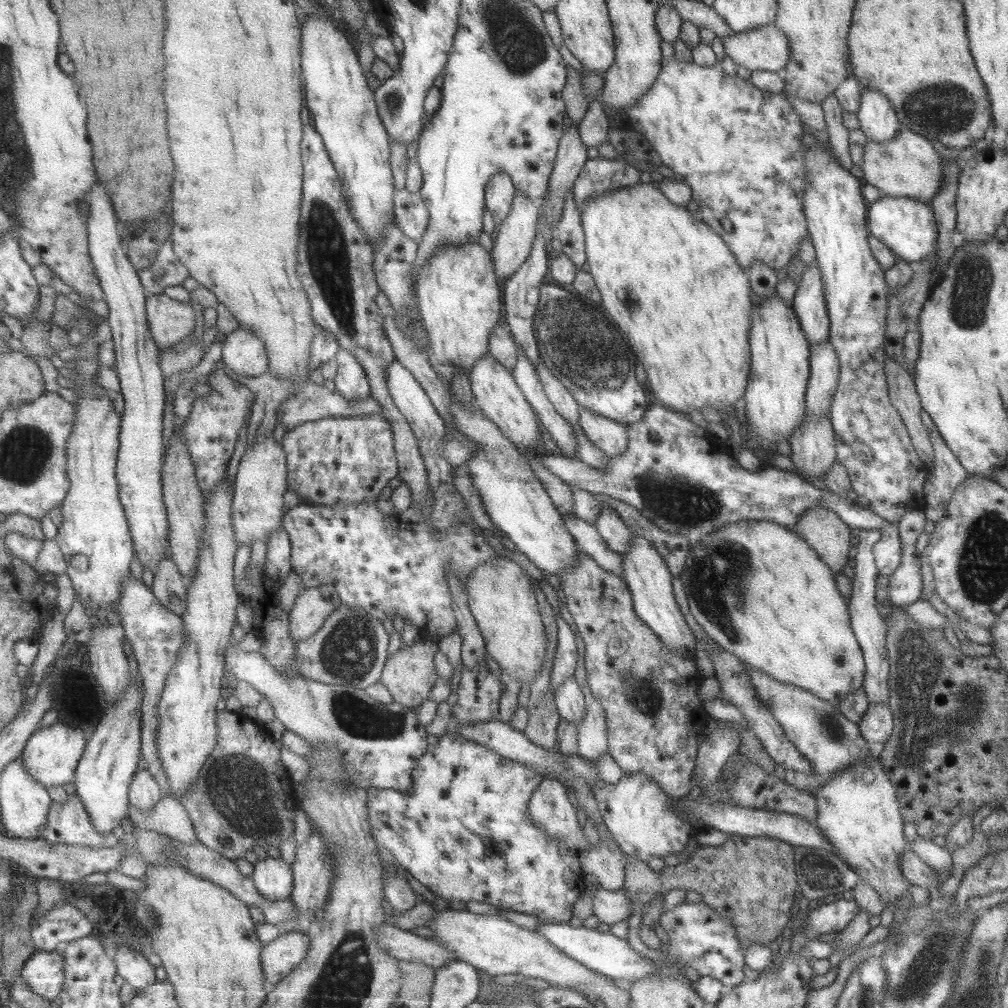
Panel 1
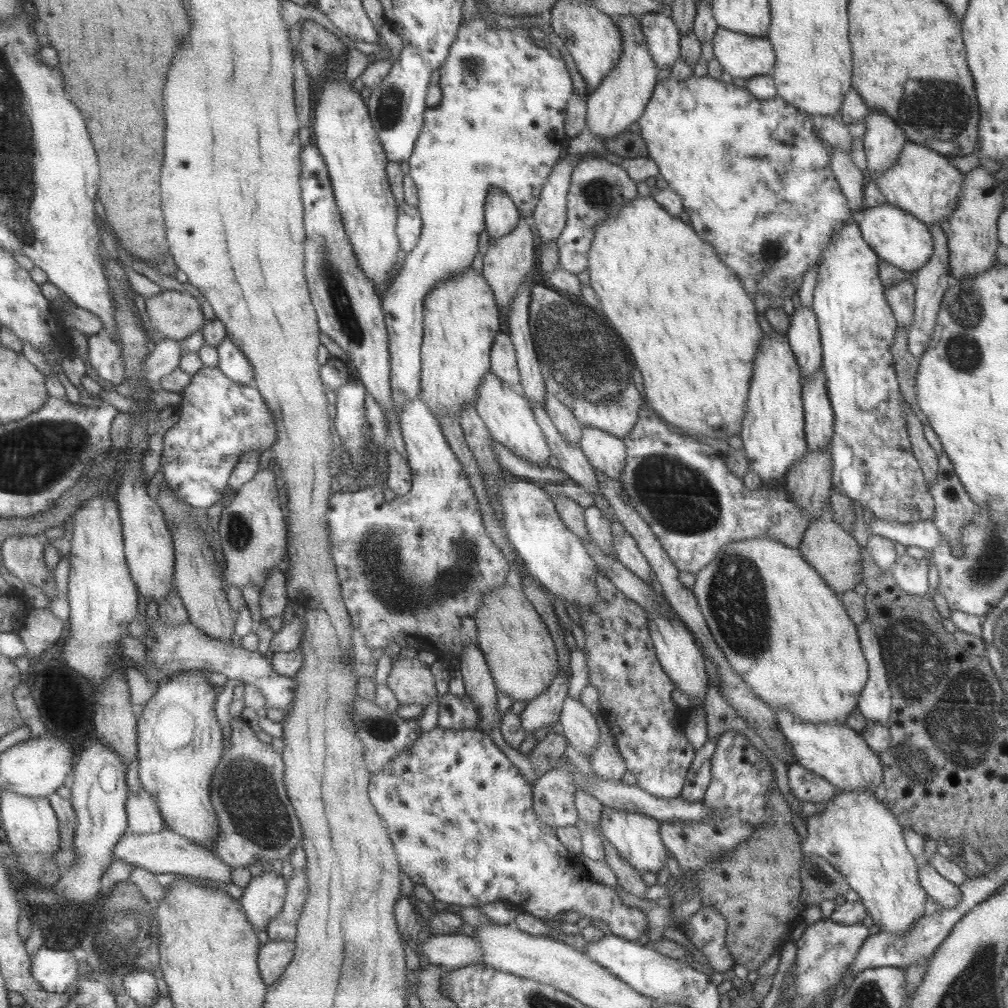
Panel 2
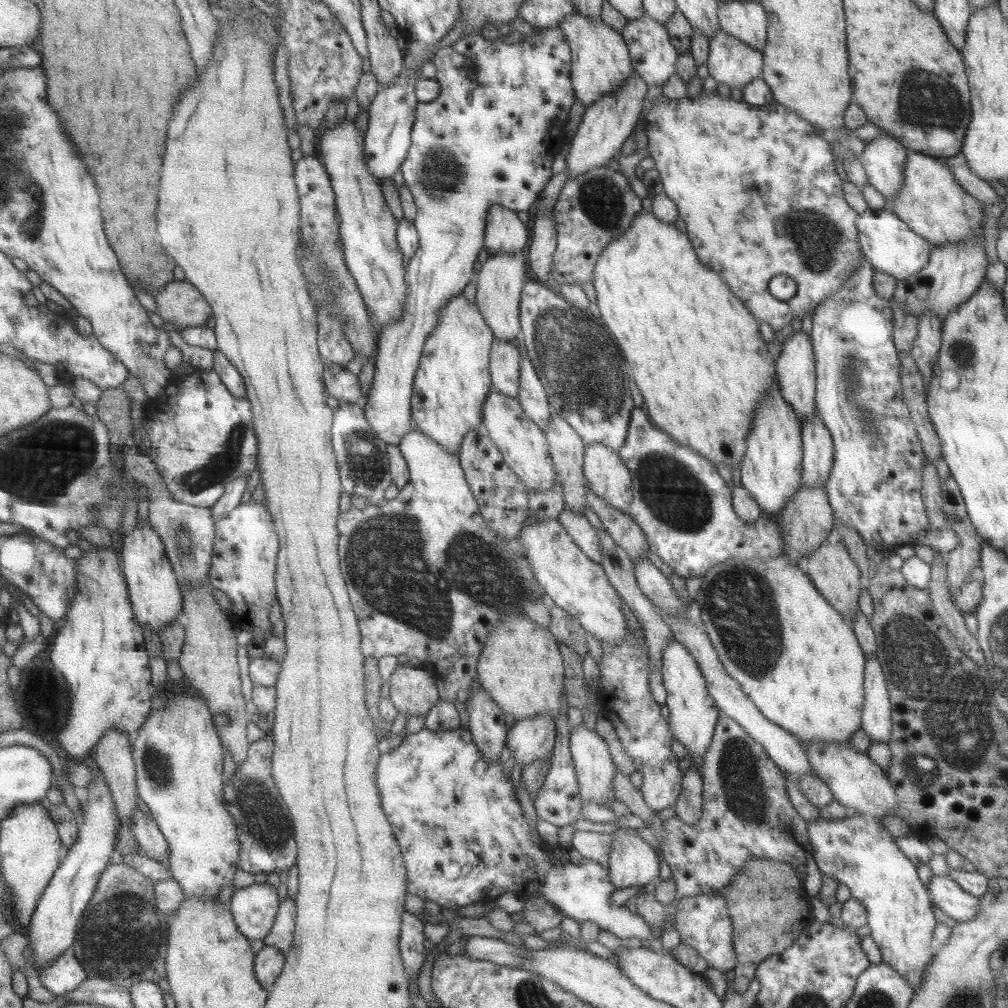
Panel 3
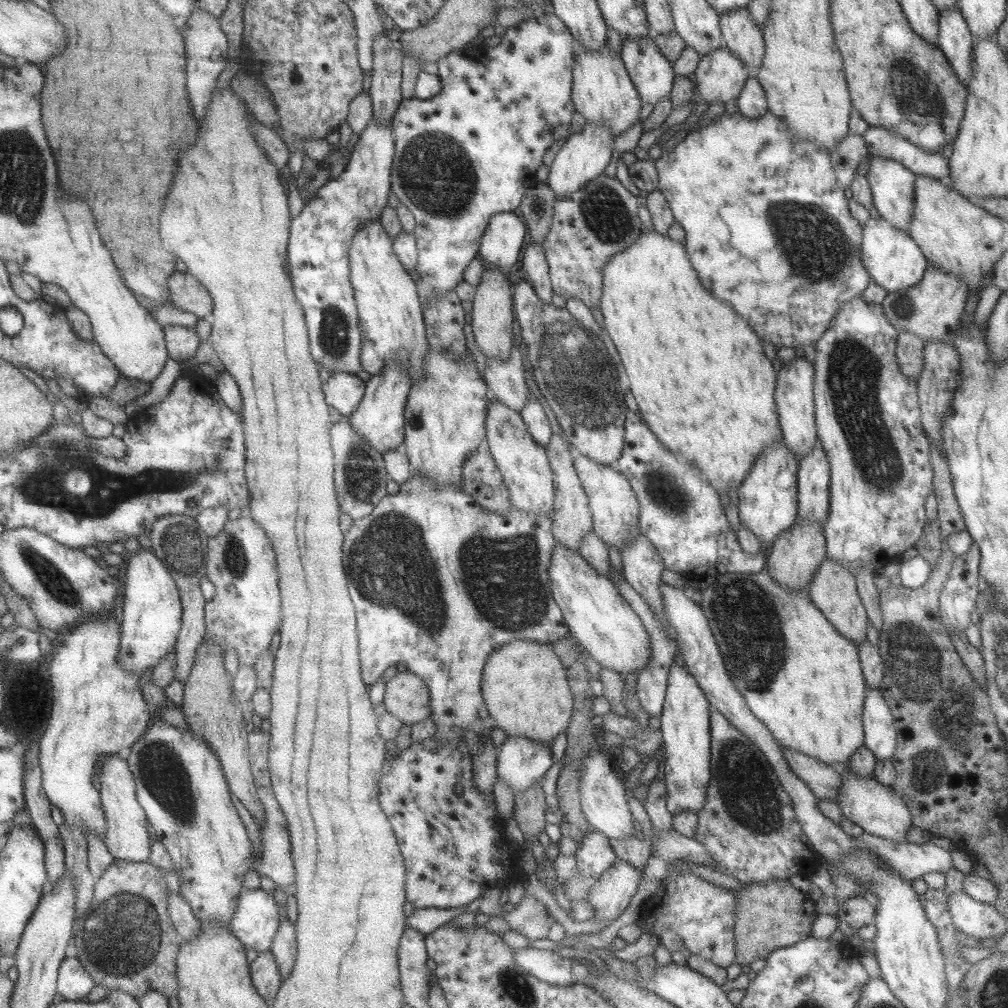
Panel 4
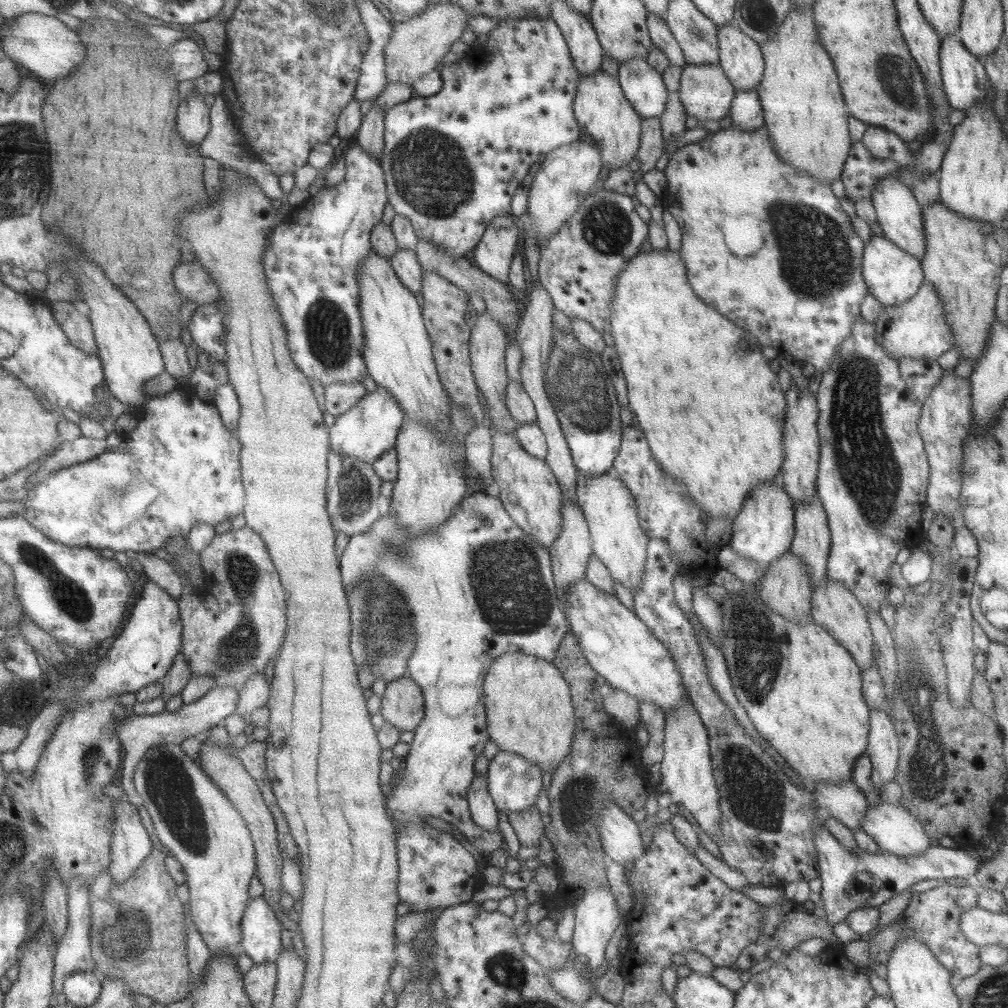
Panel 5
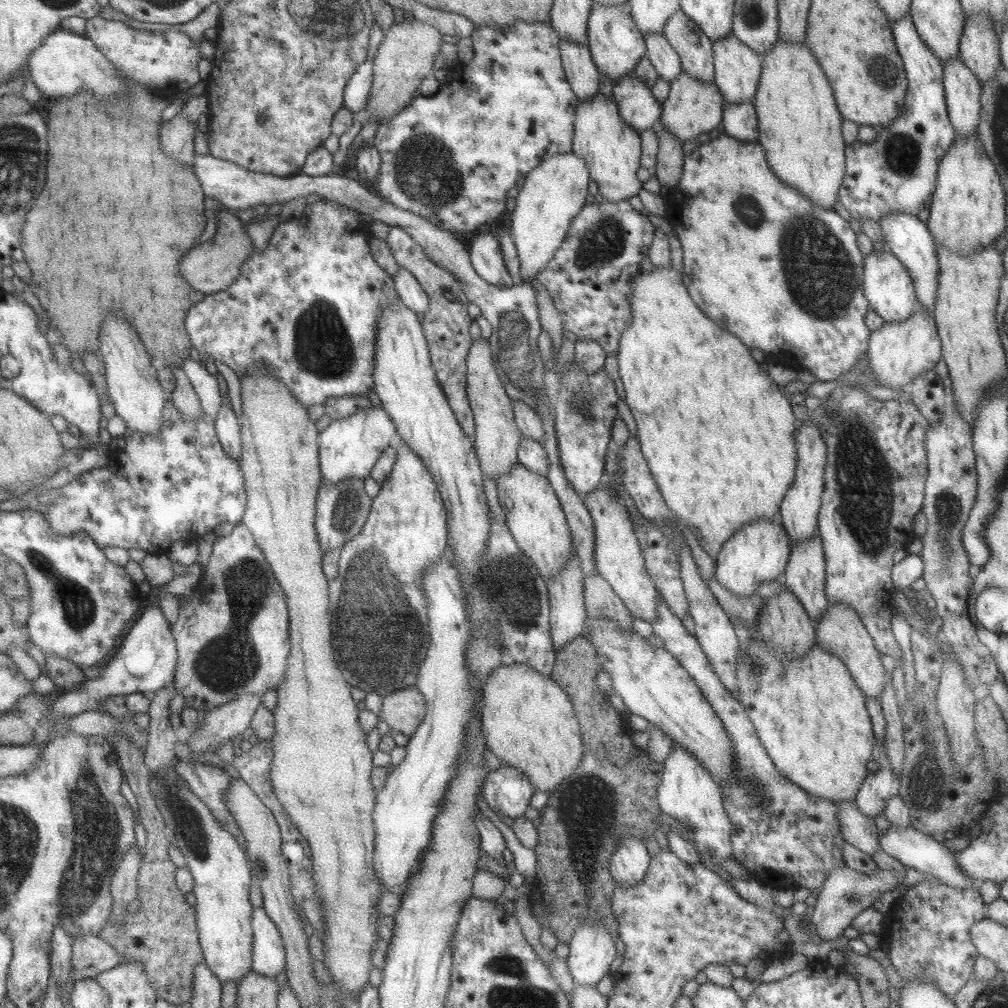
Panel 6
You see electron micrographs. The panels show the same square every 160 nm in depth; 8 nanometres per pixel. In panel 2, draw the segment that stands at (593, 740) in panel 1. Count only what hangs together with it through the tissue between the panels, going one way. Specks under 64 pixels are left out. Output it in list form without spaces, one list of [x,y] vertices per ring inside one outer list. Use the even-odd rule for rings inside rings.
[[[600,710],[595,715],[595,720],[599,727],[599,738],[596,748],[589,756],[591,768],[594,774],[603,780],[622,782],[626,766],[618,753],[609,725]]]

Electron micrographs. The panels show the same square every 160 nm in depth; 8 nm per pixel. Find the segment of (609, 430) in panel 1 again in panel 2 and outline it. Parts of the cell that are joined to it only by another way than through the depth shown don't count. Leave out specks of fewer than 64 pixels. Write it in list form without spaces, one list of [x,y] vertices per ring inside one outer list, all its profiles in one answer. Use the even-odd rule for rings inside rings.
[[[583,427],[579,446],[594,471],[600,470],[611,480],[620,480],[621,471],[626,463],[623,440],[598,429]]]

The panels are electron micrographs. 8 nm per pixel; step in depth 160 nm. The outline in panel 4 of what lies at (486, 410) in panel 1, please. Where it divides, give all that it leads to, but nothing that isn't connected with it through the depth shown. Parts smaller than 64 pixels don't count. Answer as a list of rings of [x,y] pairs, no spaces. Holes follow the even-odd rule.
[[[498,401],[488,404],[485,412],[485,429],[486,436],[483,446],[490,452],[497,470],[501,473],[501,482],[507,487],[511,507],[529,515],[552,515],[554,488],[546,449],[531,439],[531,434],[527,433],[527,427],[525,427],[520,414]]]

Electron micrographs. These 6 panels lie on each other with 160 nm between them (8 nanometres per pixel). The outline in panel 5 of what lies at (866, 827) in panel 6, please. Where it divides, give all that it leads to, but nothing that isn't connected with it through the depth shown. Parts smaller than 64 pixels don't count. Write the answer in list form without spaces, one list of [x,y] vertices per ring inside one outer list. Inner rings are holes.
[[[851,779],[839,784],[816,782],[811,792],[814,794],[816,806],[825,808],[831,818],[850,831],[862,828],[867,802],[862,790]]]

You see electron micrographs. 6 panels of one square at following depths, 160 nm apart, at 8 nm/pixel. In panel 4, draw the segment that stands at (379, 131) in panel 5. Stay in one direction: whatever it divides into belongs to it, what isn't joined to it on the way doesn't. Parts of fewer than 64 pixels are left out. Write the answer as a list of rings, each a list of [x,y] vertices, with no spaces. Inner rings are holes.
[[[386,32],[378,34],[372,44],[372,71],[368,95],[372,104],[372,120],[378,120],[382,124],[390,122],[390,118],[397,110],[402,96],[400,82],[402,79],[402,52],[398,41],[390,41]]]

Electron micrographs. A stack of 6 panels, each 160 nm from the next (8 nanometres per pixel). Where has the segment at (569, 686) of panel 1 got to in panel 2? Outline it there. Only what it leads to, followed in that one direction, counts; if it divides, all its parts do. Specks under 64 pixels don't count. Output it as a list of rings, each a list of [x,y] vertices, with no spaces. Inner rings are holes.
[[[566,696],[558,718],[563,729],[566,742],[575,750],[589,759],[592,750],[596,748],[599,738],[599,727],[595,717],[583,707],[579,700]]]

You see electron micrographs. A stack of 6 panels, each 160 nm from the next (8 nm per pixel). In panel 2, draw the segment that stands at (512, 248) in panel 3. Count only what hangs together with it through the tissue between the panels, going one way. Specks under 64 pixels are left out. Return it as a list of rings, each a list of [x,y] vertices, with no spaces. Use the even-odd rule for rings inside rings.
[[[491,189],[487,193],[484,200],[484,228],[491,241],[501,238],[517,226],[518,212],[505,192]]]

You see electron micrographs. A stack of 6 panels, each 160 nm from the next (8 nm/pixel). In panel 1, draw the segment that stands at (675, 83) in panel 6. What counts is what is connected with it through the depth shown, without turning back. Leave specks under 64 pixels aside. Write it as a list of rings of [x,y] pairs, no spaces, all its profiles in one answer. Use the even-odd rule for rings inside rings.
[[[773,24],[721,38],[724,54],[741,68],[779,73],[787,64],[785,35]]]

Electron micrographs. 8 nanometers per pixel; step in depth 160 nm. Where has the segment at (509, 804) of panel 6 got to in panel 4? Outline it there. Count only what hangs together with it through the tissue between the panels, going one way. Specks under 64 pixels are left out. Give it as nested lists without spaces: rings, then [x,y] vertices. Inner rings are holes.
[[[506,737],[497,748],[496,778],[500,782],[504,782],[513,794],[517,794],[531,786],[534,782],[541,781],[545,771],[552,764],[550,754],[549,743],[535,742],[534,740],[521,737]]]

